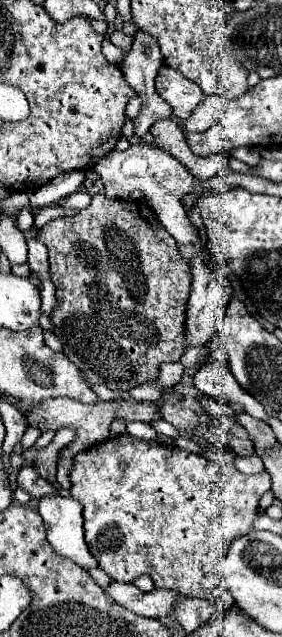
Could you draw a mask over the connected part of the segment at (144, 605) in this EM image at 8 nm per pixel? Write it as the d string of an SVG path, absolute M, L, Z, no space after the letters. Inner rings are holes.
M115 581L105 587L105 593L115 603L133 611L135 615L153 617L153 619L171 615L173 603L181 597L181 595L165 591L165 589L153 589L151 593L143 593L131 583L115 583Z

